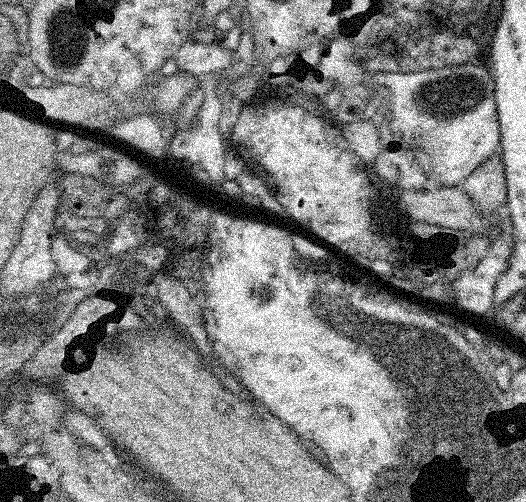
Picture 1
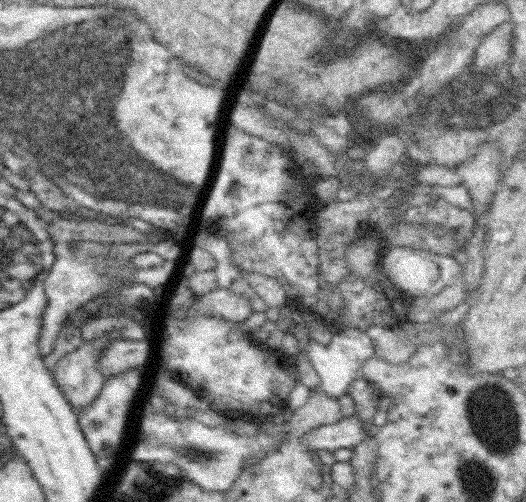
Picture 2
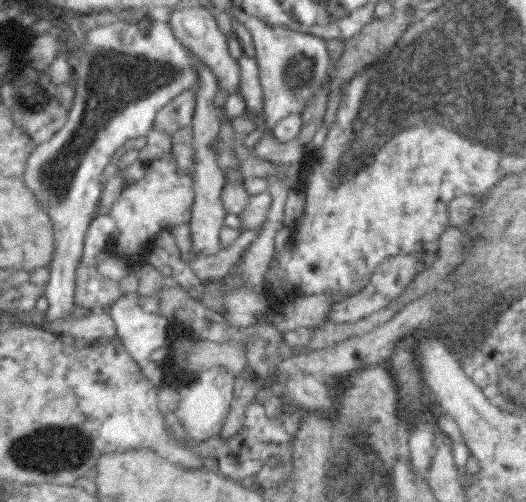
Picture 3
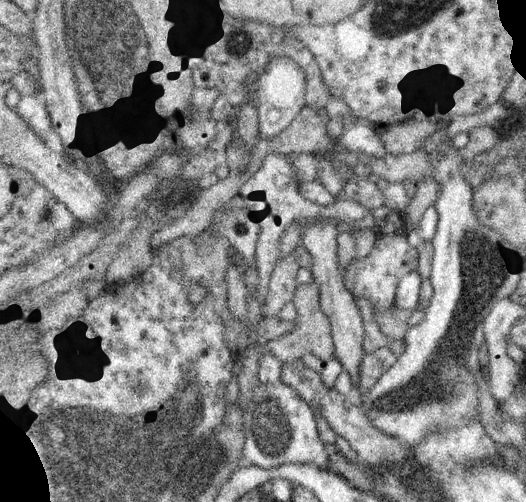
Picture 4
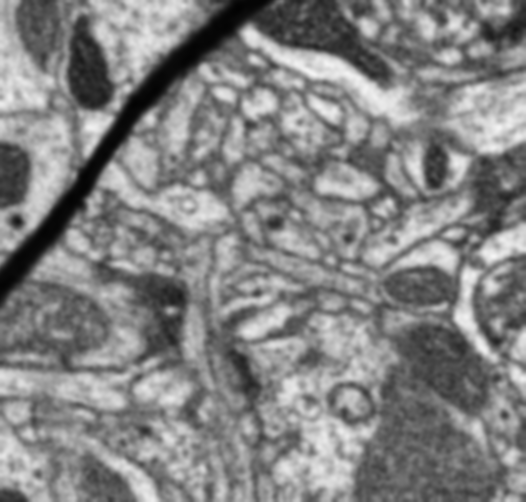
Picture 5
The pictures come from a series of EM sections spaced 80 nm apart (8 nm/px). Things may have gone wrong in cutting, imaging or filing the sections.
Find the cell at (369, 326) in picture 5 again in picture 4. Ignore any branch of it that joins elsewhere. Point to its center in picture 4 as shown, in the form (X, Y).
(84, 492)

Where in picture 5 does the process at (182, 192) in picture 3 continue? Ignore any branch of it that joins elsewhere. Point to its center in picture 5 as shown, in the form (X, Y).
(308, 133)

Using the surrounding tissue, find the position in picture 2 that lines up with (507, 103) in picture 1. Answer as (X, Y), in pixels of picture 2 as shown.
(87, 472)

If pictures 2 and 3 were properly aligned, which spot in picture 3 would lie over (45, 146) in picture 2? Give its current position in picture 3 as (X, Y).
(420, 46)

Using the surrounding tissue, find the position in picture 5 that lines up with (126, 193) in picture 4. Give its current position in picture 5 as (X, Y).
(155, 353)

